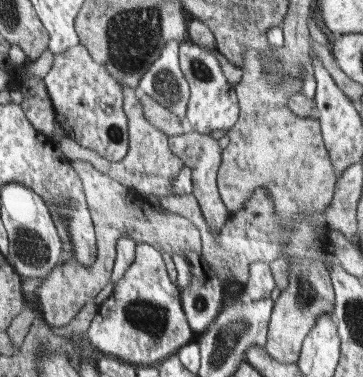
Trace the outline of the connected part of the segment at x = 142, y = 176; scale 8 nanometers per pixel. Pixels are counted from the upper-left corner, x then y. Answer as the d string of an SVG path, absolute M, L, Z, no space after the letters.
M120 83L123 95L123 109L128 119L128 154L122 162L110 162L106 158L98 155L96 152L83 148L72 140L69 136L63 136L59 142L59 147L64 156L71 162L74 159L88 161L98 172L112 177L126 187L134 187L140 193L148 195L163 196L171 193L171 183L176 179L179 171L184 167L184 163L170 152L168 138L164 132L152 126L142 112L140 104L140 92L137 89L124 86Z

